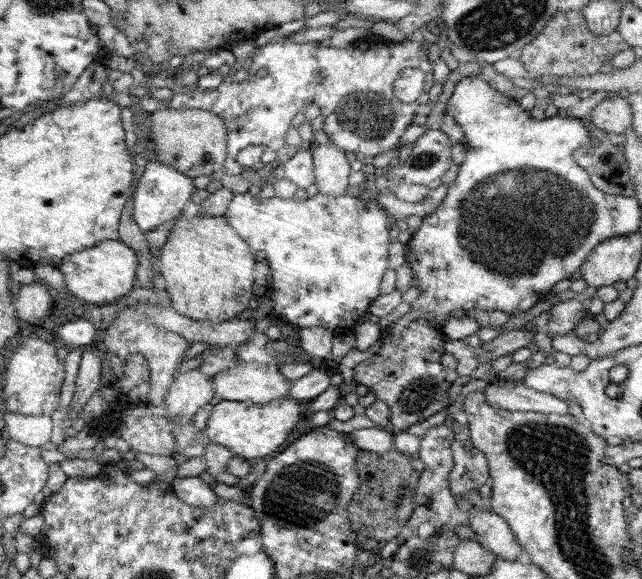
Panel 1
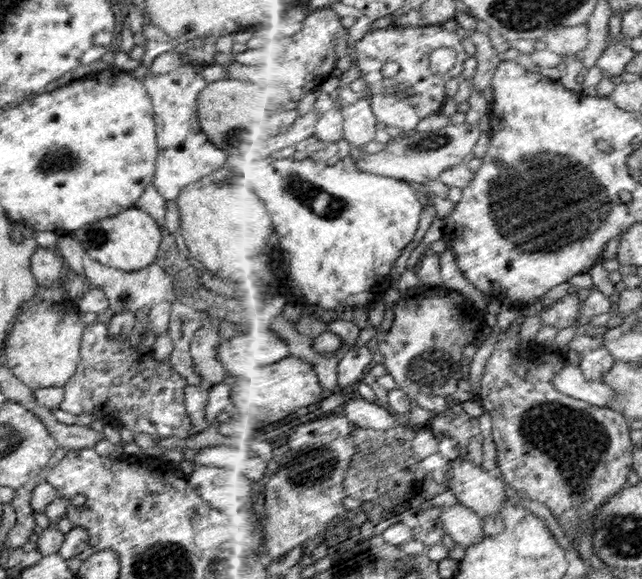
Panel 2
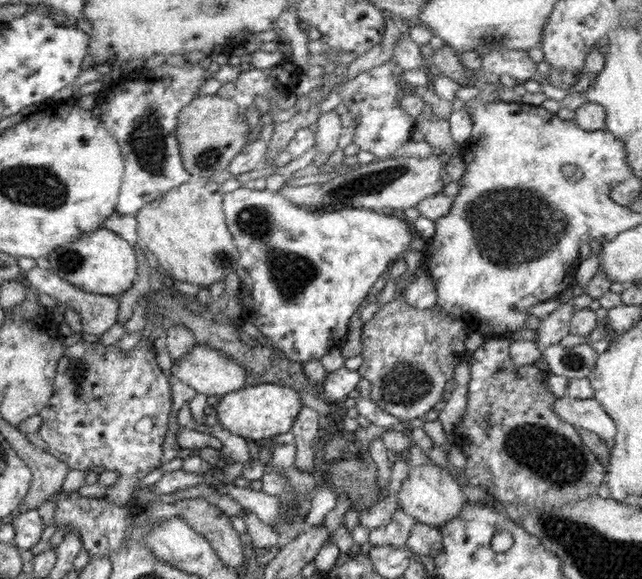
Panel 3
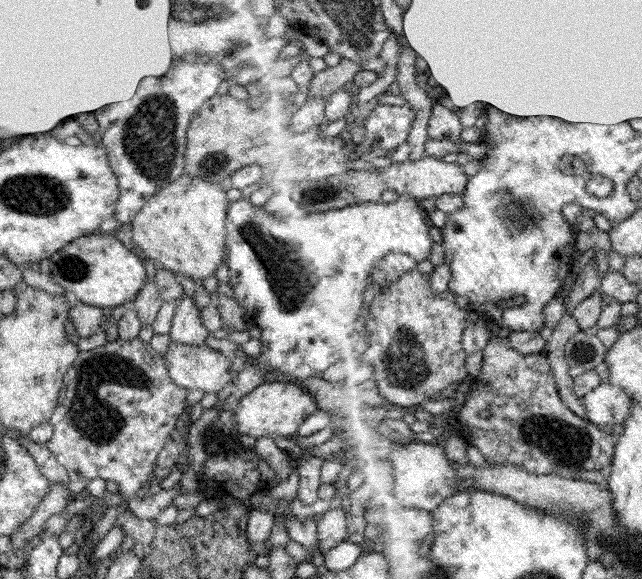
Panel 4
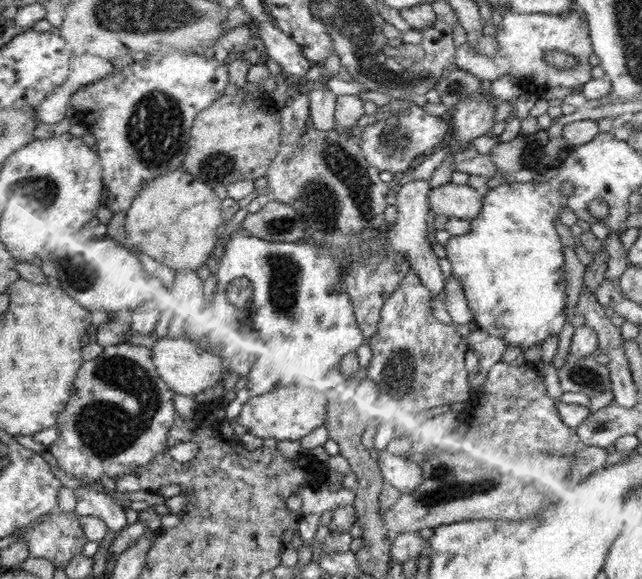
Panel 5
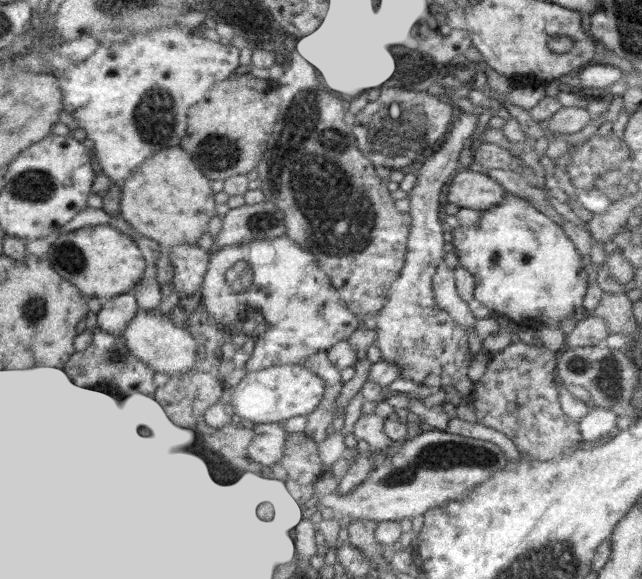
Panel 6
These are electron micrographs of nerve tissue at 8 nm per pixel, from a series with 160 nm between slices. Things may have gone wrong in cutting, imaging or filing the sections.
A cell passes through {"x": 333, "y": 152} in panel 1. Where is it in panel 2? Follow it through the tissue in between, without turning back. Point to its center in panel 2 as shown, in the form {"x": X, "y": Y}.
{"x": 359, "y": 122}

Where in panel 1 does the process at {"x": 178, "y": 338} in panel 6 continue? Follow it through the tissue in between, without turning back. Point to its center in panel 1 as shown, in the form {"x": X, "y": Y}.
{"x": 245, "y": 383}

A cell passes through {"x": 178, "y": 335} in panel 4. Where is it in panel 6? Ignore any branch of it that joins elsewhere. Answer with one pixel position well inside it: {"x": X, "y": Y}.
{"x": 190, "y": 263}

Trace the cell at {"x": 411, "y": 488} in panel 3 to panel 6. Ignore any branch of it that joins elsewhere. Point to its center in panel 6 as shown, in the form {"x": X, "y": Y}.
{"x": 369, "y": 431}

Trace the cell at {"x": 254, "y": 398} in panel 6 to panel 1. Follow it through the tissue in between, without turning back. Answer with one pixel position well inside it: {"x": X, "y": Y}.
{"x": 251, "y": 431}

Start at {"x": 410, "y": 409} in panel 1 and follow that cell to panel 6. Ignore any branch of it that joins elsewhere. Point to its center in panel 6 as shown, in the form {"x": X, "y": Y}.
{"x": 431, "y": 348}

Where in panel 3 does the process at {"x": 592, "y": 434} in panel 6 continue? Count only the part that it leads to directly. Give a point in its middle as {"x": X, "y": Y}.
{"x": 587, "y": 414}

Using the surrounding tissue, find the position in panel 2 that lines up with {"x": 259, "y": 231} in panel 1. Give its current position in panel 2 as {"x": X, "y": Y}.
{"x": 285, "y": 199}

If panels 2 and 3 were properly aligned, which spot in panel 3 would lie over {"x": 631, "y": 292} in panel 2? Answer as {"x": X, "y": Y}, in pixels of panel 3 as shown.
{"x": 604, "y": 313}

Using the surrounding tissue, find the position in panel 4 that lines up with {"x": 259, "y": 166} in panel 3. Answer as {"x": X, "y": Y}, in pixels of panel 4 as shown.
{"x": 266, "y": 171}

